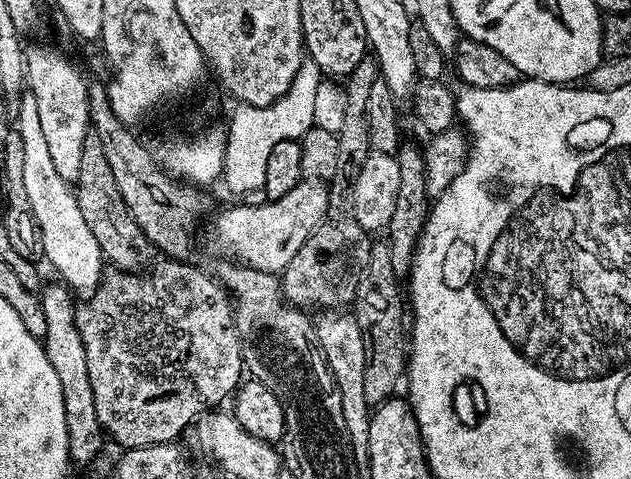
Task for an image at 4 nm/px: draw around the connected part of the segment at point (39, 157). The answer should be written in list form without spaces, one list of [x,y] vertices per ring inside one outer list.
[[[22,91],[20,100],[21,105],[17,108],[17,136],[21,139],[20,191],[25,193],[29,208],[33,211],[33,217],[41,231],[44,259],[53,263],[54,270],[62,276],[58,277],[70,289],[78,293],[88,293],[97,287],[103,275],[103,257],[99,242],[95,242],[95,234],[91,234],[87,222],[83,222],[77,193],[71,187],[70,181],[59,178],[59,170],[55,170],[51,163],[51,149],[47,146],[43,126],[39,126],[39,106],[35,94]]]

